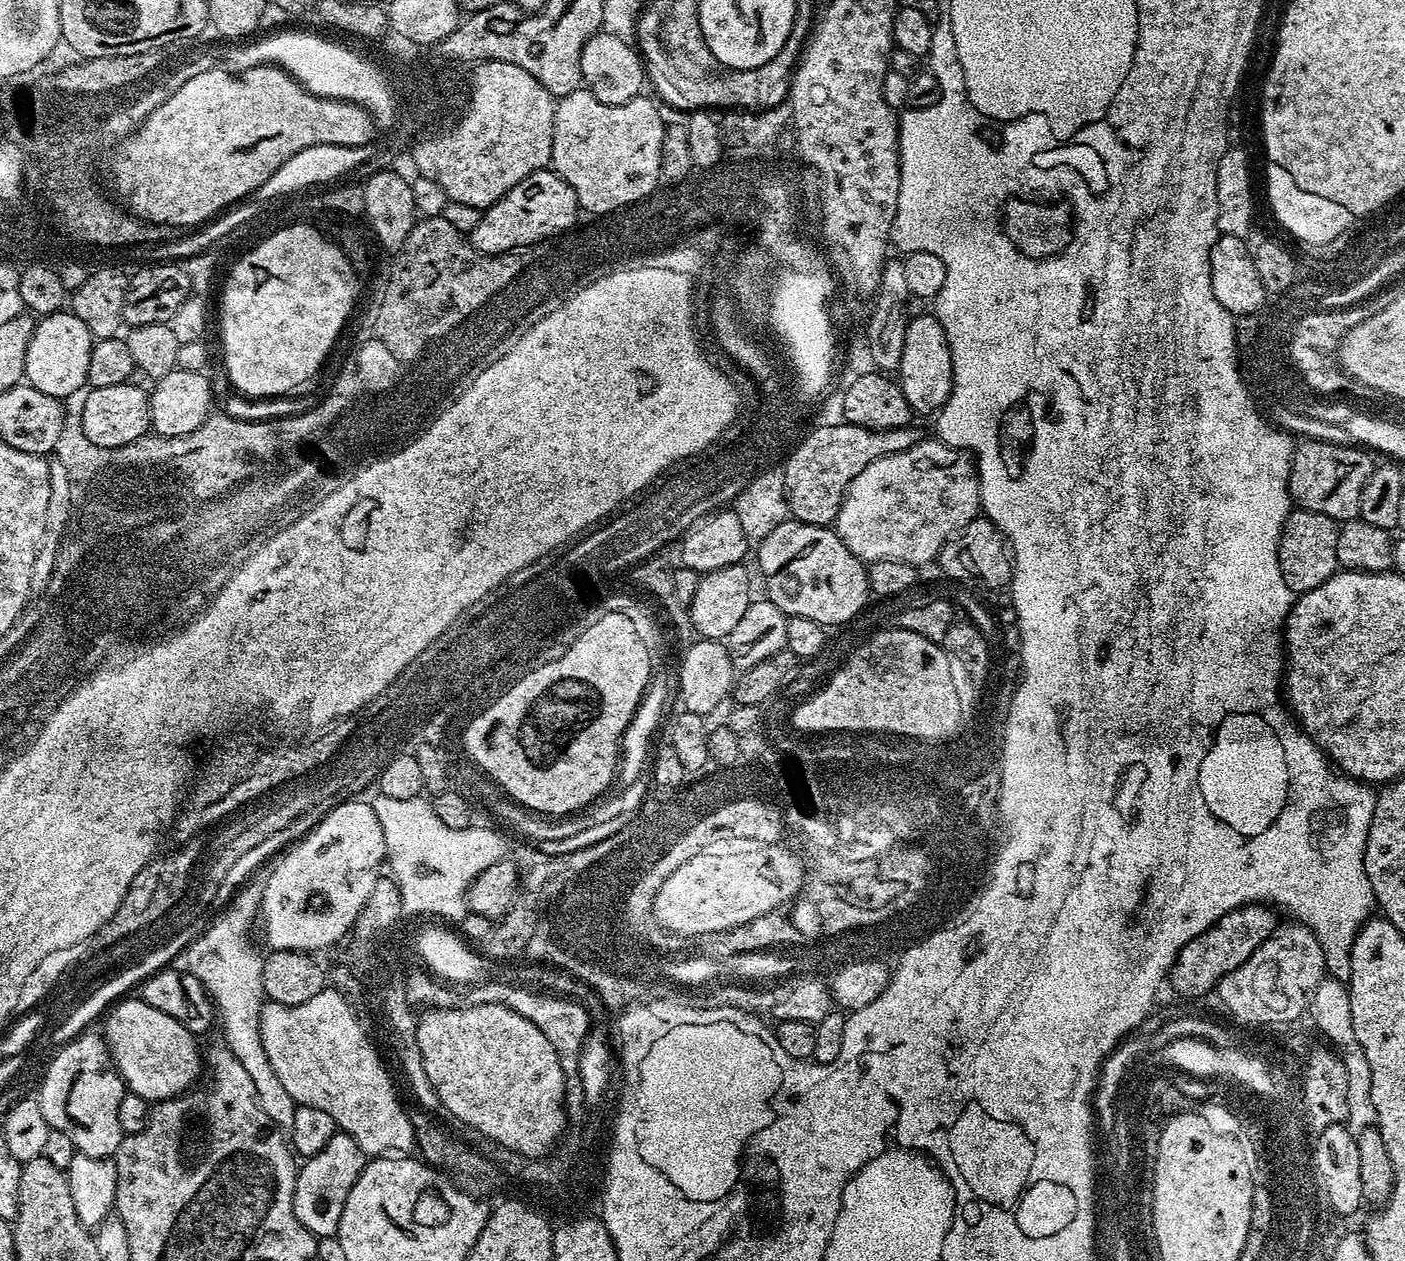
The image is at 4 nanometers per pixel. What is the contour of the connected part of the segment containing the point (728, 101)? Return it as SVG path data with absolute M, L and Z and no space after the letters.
M638 32L635 43L646 69L646 80L656 87L663 103L691 114L697 110L742 110L745 104L756 104L756 76L742 76L738 70L720 70L720 80L684 80L684 76L676 76L676 72L668 72L668 60L664 60L664 52L660 52L660 44L656 44L656 36L642 36Z

